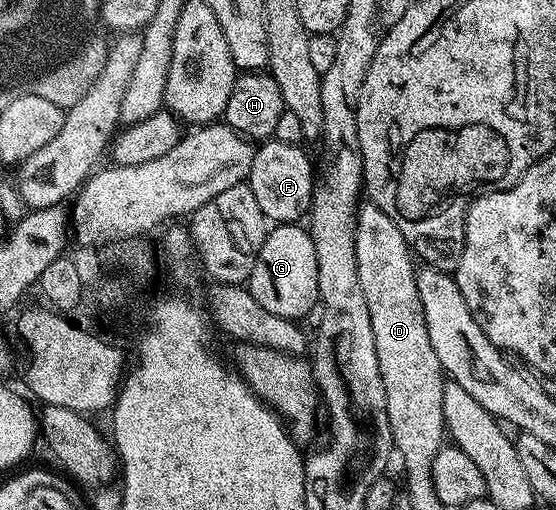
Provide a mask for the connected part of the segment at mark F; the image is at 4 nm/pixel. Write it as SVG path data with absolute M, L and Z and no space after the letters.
M276 140L262 141L254 149L247 181L251 192L255 192L255 201L259 203L263 216L270 223L297 224L309 213L309 205L313 202L315 174L313 178L313 162L301 149L302 147L298 144L283 144Z

